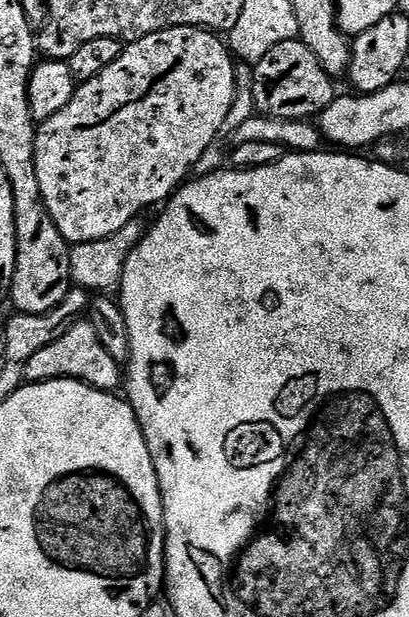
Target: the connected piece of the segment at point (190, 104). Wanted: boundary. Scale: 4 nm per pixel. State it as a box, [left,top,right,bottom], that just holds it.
[34,27,238,245]

